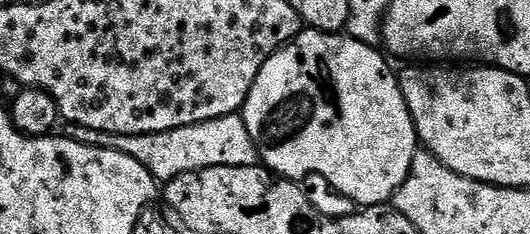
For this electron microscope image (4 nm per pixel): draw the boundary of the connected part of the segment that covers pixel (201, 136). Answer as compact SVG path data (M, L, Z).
M240 114L214 118L206 122L198 122L194 126L182 126L174 130L151 132L150 134L142 134L141 136L111 137L106 132L95 132L86 126L78 126L77 124L68 124L66 134L70 139L77 140L83 144L97 144L99 148L112 147L122 154L130 154L130 158L142 162L142 166L146 166L146 170L150 170L153 178L158 182L177 180L182 174L197 172L203 168L217 168L218 166L226 166L227 168L255 168L260 160L260 149L256 147L254 138L250 138L250 130L246 130L246 122L243 115Z

